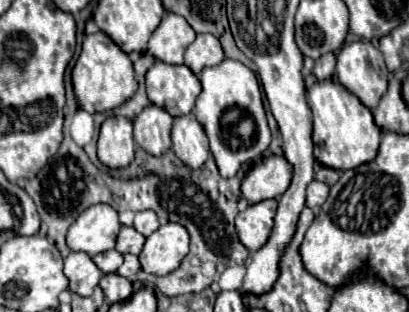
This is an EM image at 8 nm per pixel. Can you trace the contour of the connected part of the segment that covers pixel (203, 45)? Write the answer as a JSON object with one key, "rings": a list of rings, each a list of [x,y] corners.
{"rings":[[[196,35],[194,43],[184,53],[184,63],[200,75],[204,67],[214,67],[224,59],[220,41],[214,35]]]}

